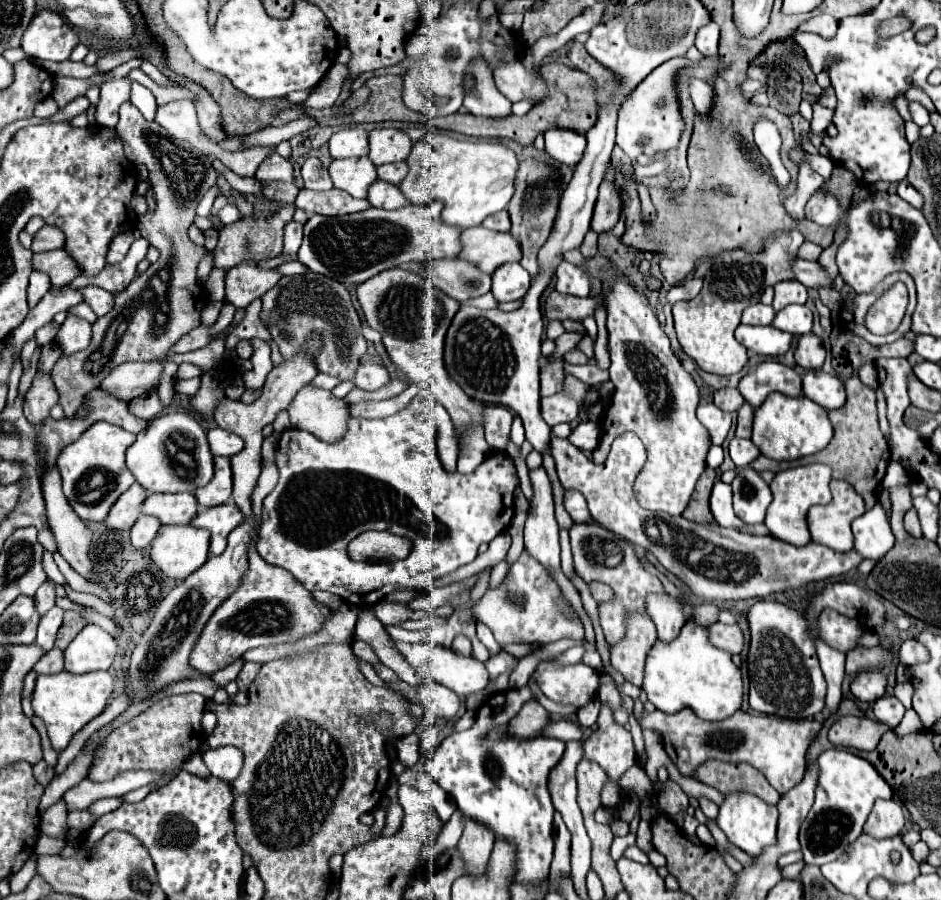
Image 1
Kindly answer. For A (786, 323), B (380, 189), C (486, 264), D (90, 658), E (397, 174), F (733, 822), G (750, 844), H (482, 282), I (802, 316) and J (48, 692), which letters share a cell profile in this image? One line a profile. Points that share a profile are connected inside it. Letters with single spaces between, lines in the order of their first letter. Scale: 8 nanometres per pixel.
A I
B
C
D
E
F G
H
J

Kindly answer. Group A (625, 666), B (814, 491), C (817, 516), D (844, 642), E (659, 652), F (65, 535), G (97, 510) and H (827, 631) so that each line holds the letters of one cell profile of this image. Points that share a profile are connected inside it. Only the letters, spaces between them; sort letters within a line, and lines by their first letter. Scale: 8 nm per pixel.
A
B
C
D H
E
F
G

